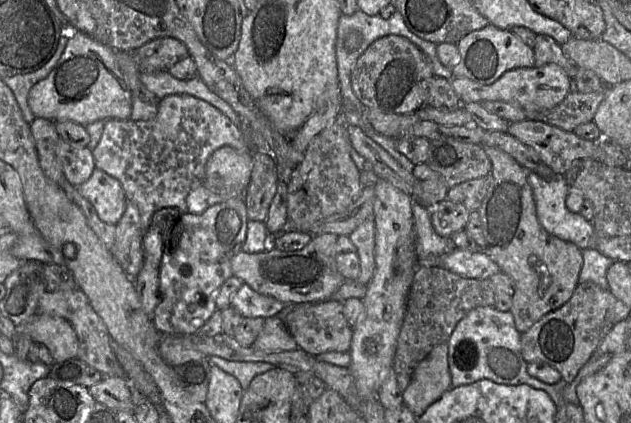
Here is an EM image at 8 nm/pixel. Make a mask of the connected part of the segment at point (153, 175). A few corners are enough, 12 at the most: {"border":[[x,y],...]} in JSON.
{"border":[[174,94],[151,120],[111,119],[92,153],[136,204],[182,214],[244,193],[203,184],[243,130]]}

